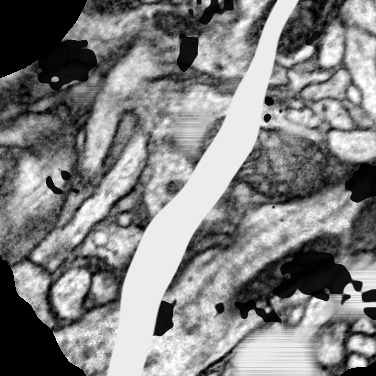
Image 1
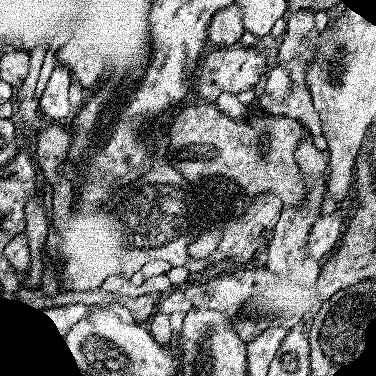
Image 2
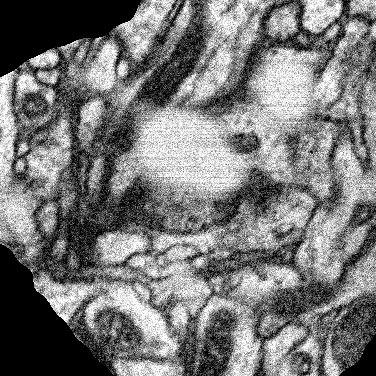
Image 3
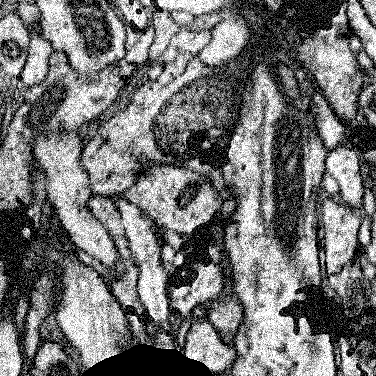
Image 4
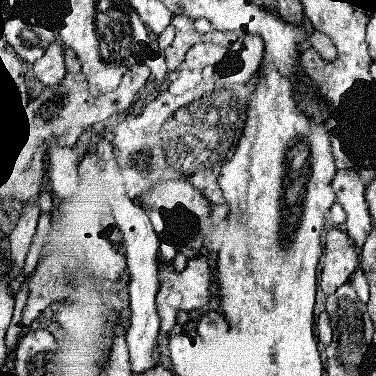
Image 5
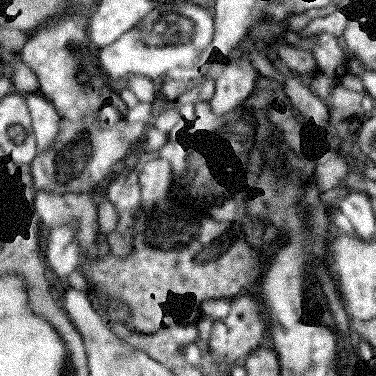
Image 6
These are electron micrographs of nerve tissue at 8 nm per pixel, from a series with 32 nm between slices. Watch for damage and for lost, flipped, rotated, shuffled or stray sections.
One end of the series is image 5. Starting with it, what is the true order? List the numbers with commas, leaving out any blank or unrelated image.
5, 1, 4, 3, 2, 6

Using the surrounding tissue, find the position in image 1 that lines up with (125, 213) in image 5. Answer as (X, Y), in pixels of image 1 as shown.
(136, 146)

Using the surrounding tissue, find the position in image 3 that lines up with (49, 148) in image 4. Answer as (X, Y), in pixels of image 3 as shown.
(327, 263)

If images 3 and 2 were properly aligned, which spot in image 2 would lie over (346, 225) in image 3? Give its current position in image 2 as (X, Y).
(316, 220)

